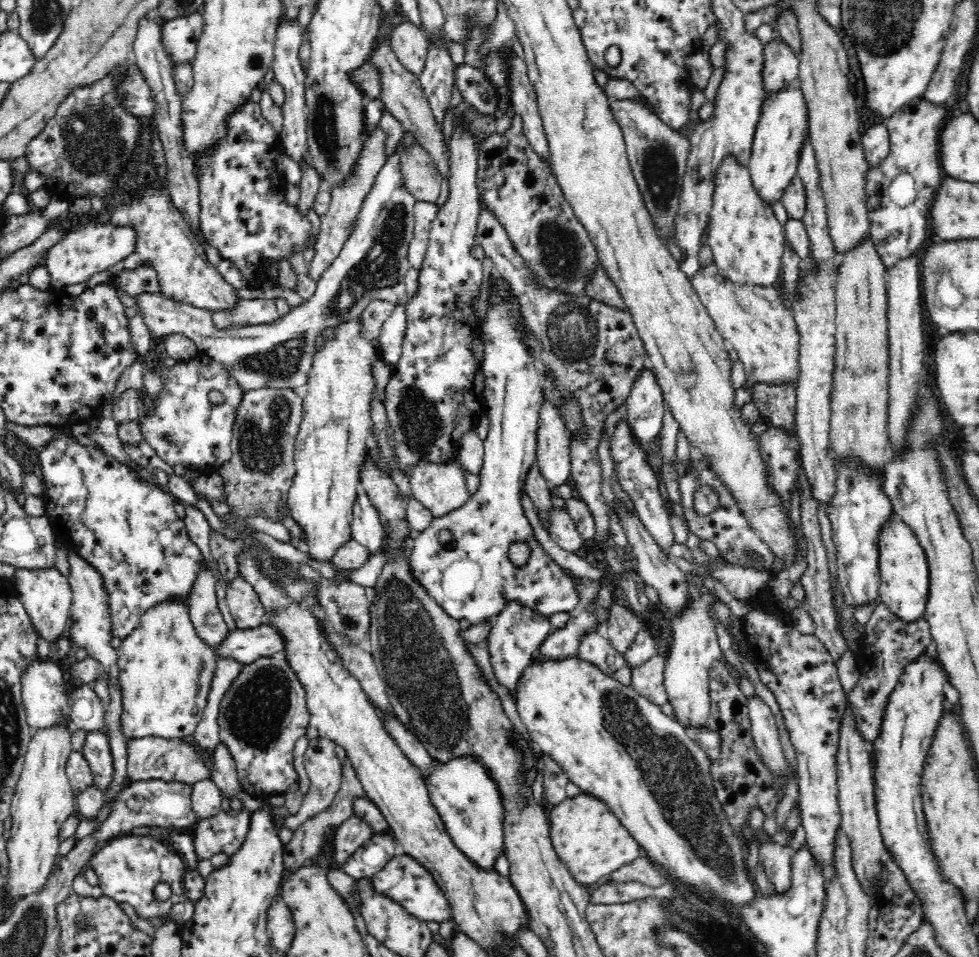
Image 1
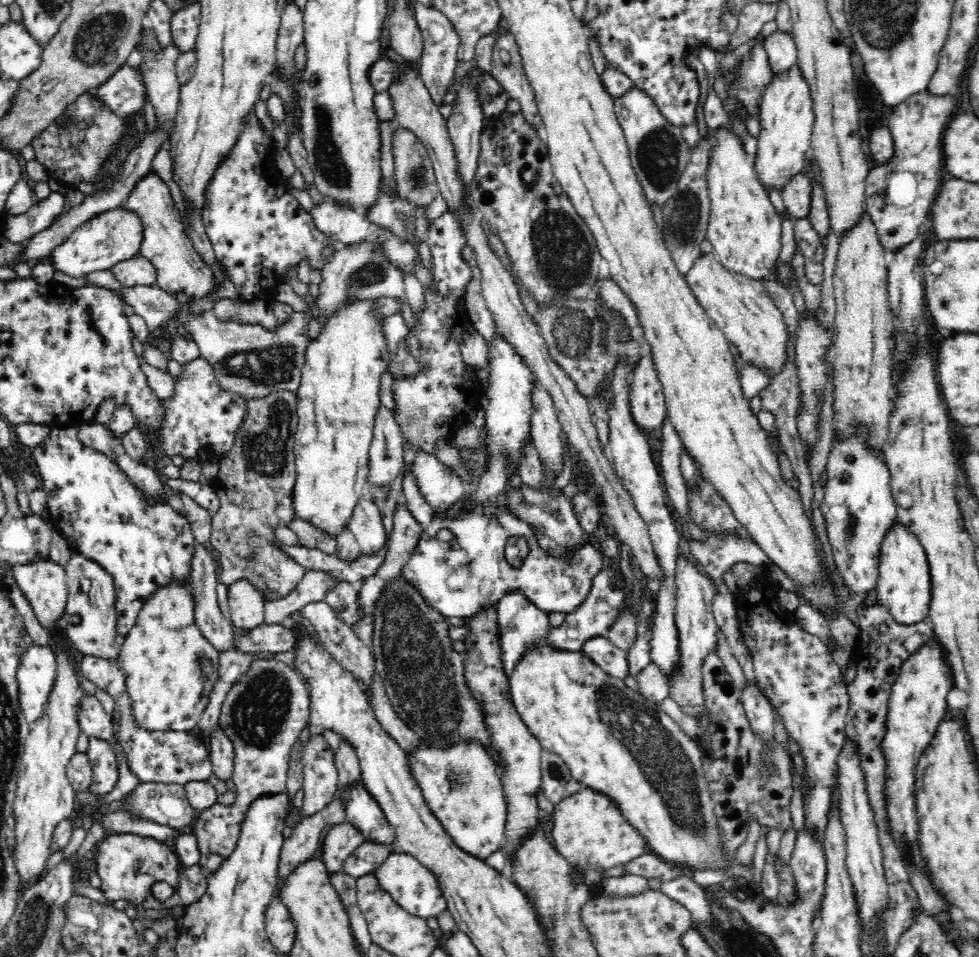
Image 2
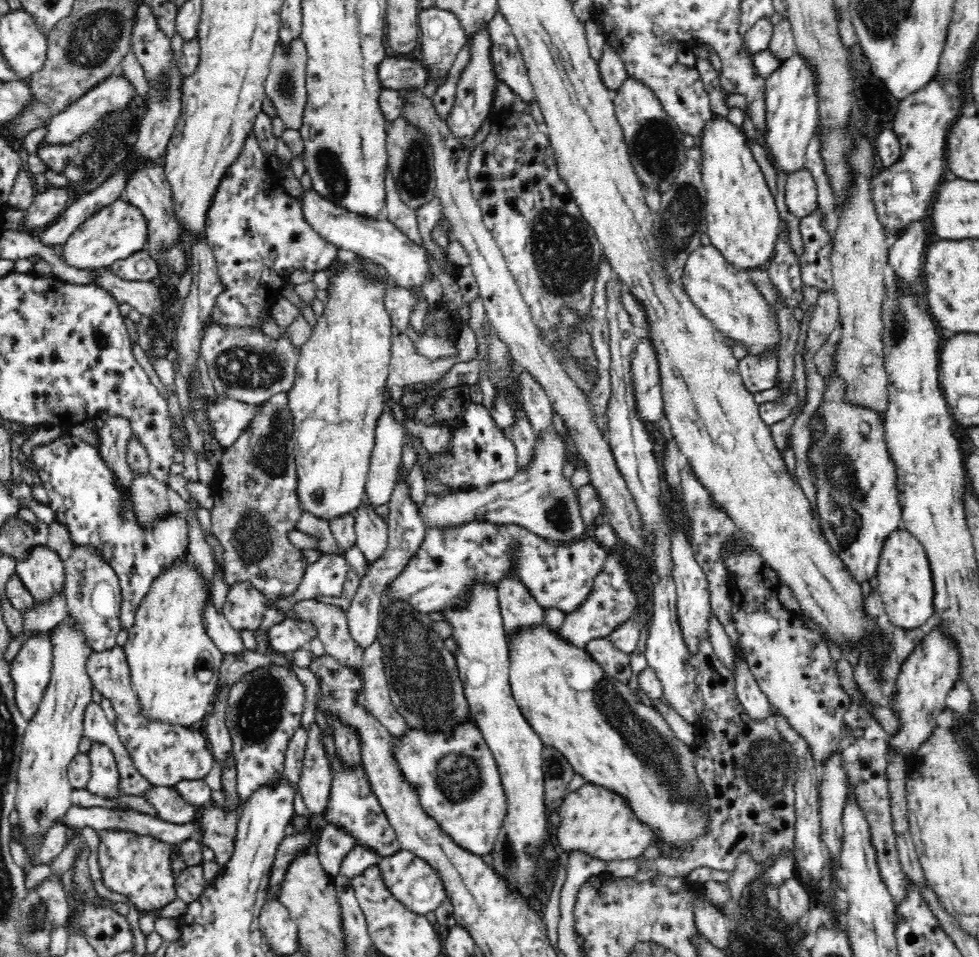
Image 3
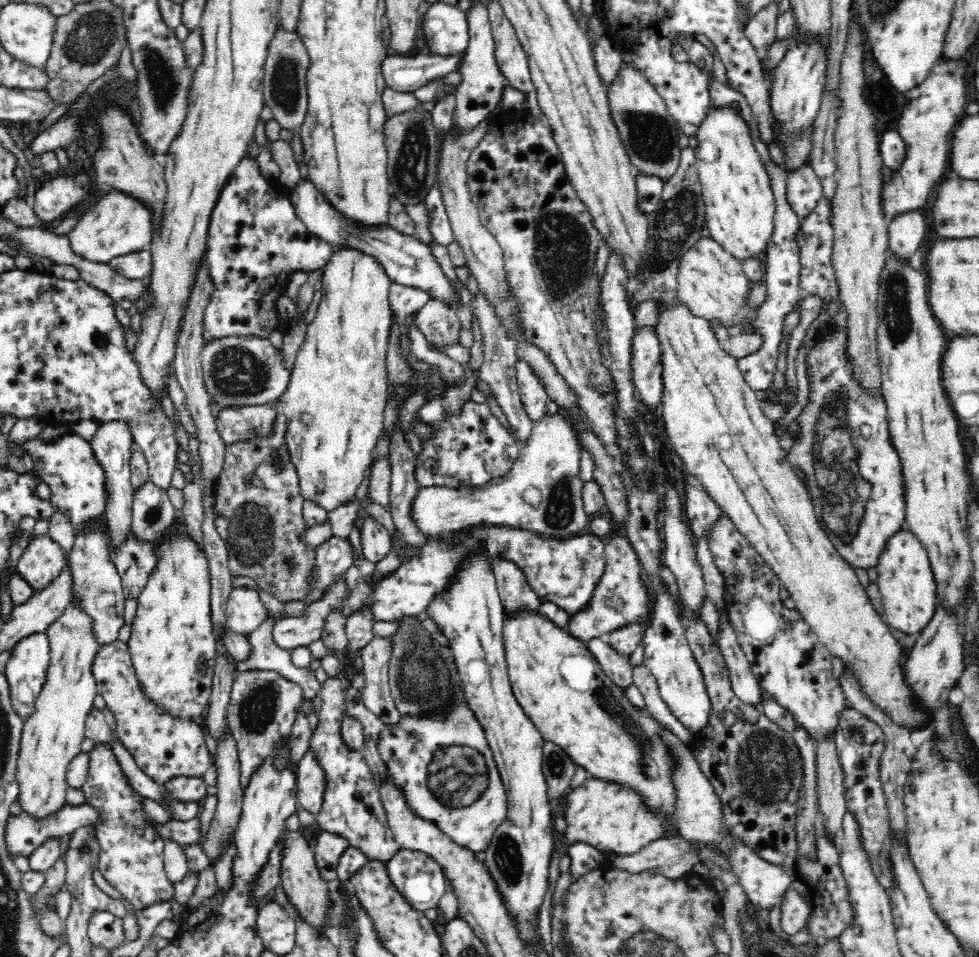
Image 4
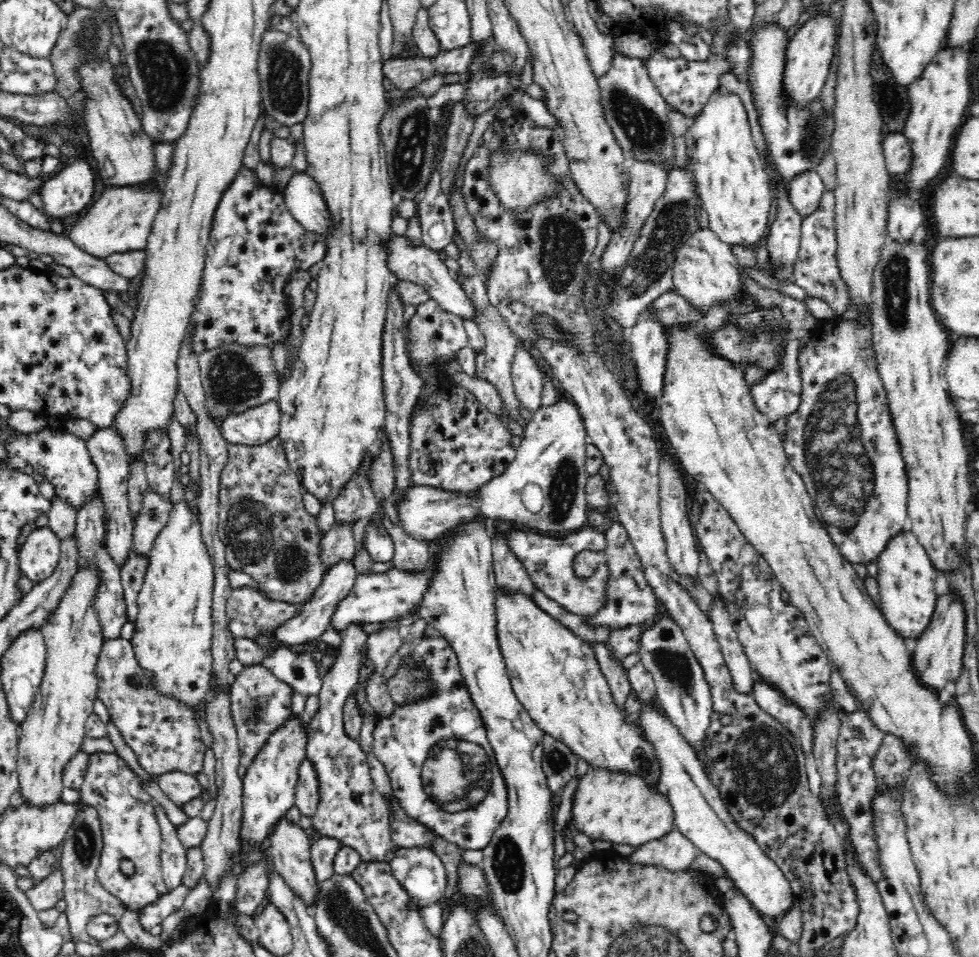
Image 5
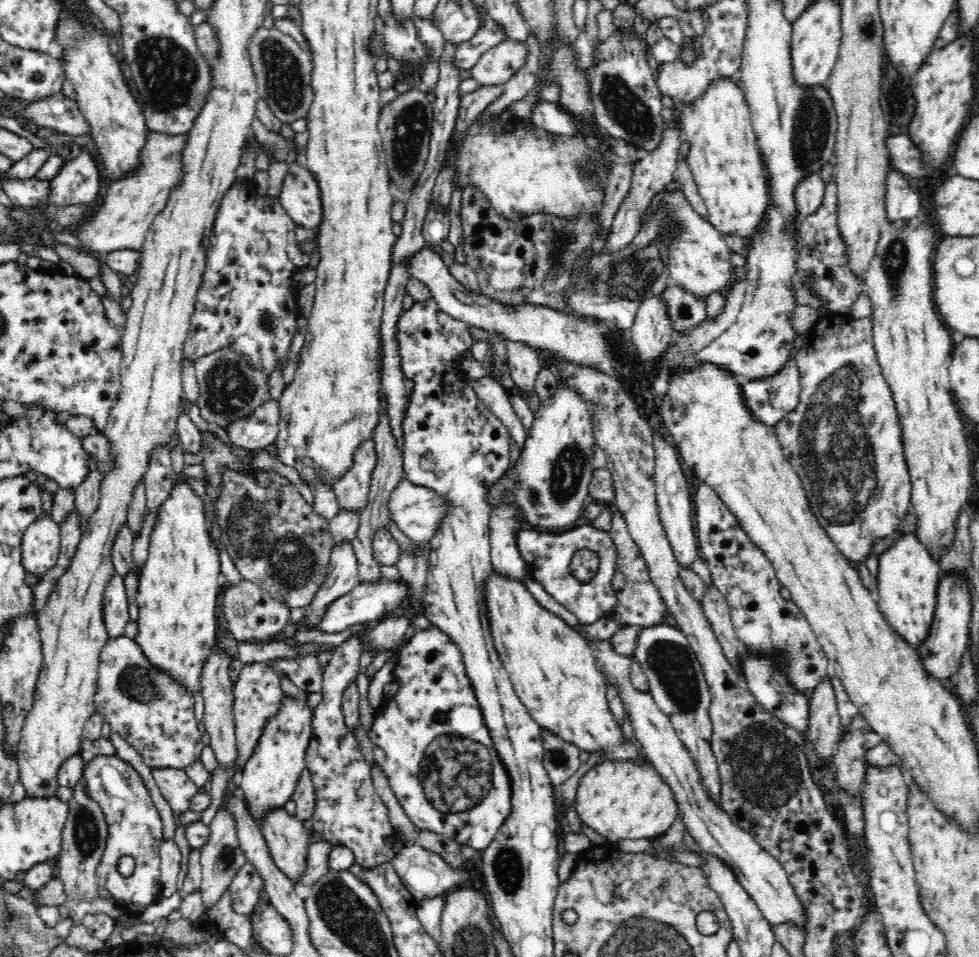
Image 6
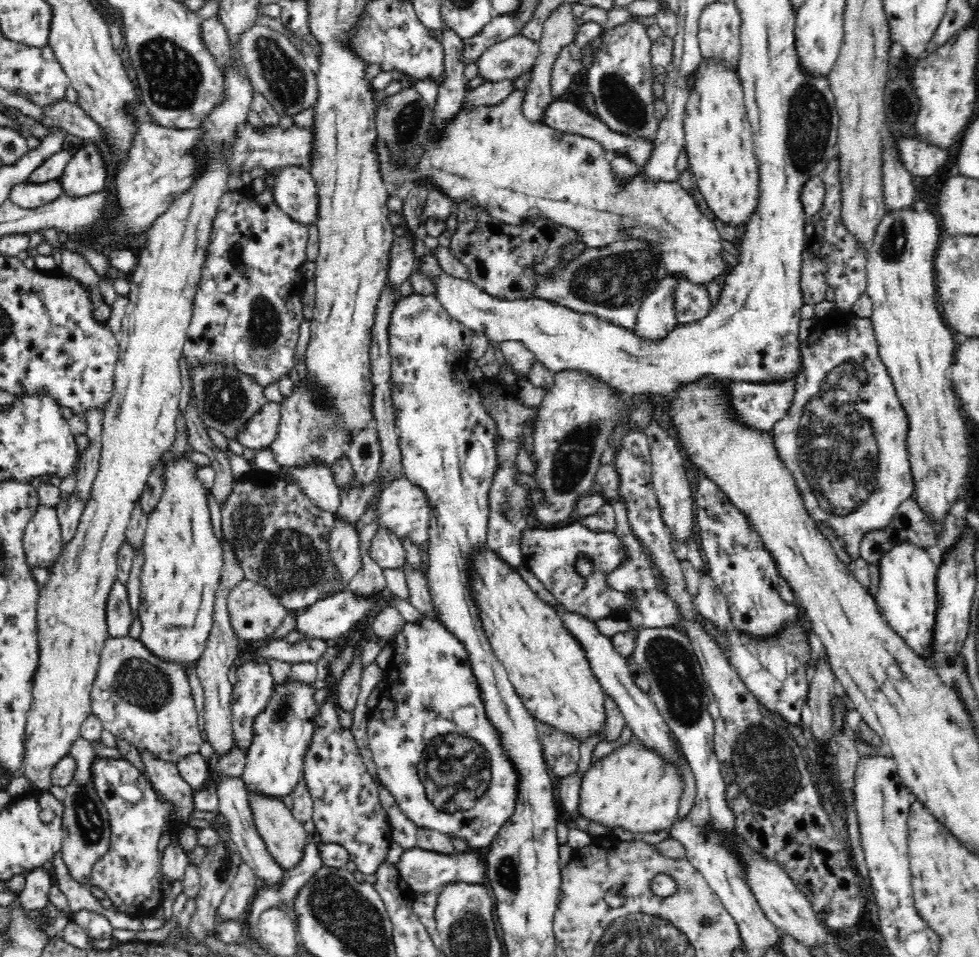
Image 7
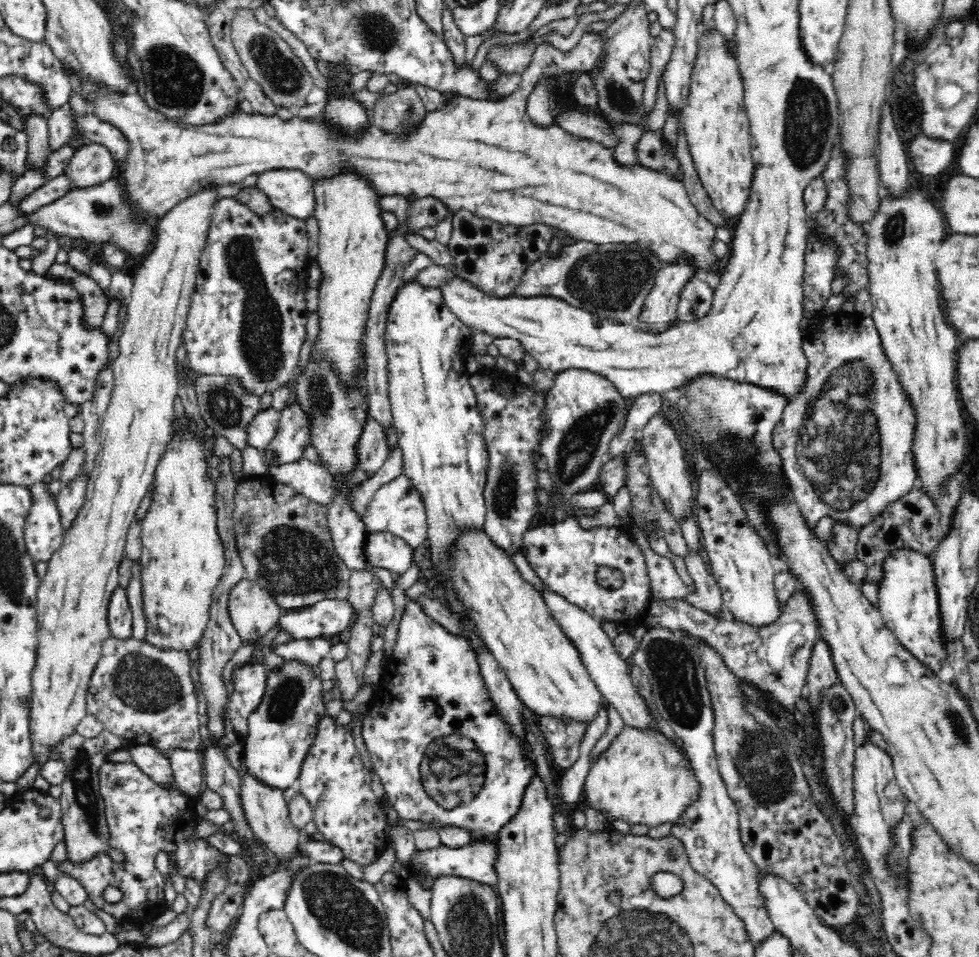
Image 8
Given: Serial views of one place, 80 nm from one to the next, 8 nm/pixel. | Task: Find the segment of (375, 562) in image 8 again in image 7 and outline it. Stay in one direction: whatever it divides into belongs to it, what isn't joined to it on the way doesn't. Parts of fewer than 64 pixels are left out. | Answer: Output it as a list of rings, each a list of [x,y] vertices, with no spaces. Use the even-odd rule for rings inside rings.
[[[378,528],[370,539],[370,546],[367,550],[370,559],[380,568],[404,569],[407,566],[406,548],[399,536],[389,530]]]

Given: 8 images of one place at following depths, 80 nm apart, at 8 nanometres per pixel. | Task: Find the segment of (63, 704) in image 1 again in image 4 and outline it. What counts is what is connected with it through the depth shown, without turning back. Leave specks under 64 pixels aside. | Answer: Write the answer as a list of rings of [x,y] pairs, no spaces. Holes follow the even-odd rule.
[[[34,633],[22,638],[10,652],[3,675],[6,677],[12,710],[16,717],[25,720],[34,714],[38,693],[46,680],[49,667],[50,644],[45,633]]]

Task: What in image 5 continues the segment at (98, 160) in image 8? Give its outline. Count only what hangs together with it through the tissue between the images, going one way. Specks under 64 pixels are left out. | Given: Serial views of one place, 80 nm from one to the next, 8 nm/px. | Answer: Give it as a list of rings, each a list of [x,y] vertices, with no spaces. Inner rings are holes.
[[[85,160],[65,166],[53,176],[44,179],[40,190],[42,210],[59,222],[61,218],[79,212],[94,200],[96,174]]]

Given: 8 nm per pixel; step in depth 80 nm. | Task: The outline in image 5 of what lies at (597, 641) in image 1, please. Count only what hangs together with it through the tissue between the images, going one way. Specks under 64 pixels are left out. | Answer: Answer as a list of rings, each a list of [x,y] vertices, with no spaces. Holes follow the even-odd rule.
[[[604,642],[596,643],[593,649],[601,671],[607,680],[614,706],[622,711],[625,709],[625,702],[631,690],[626,670],[619,666],[619,662],[615,660],[615,656],[610,653]]]

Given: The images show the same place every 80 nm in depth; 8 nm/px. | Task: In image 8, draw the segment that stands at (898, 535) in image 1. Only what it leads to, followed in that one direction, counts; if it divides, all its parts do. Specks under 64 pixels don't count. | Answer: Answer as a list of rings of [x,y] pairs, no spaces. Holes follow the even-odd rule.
[[[909,548],[896,550],[890,554],[883,565],[883,577],[879,583],[878,606],[877,609],[881,614],[884,625],[898,639],[903,646],[914,658],[920,661],[927,669],[935,674],[942,670],[948,658],[949,642],[946,641],[945,632],[943,631],[943,619],[940,610],[939,595],[935,586],[935,575],[933,563],[928,557],[924,557],[919,552],[914,552]]]

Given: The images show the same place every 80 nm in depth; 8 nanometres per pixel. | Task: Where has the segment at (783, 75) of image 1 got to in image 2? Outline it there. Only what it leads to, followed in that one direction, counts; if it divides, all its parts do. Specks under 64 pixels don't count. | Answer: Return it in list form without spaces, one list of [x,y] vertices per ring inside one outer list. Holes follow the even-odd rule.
[[[777,29],[774,34],[764,38],[762,45],[770,57],[774,74],[789,69],[797,61],[797,46],[790,31]]]

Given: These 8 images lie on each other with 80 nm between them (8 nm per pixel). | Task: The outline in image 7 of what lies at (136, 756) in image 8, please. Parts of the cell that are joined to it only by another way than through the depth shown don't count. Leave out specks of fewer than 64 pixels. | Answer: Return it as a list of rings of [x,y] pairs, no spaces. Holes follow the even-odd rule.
[[[148,749],[139,751],[144,764],[145,775],[150,782],[173,803],[176,803],[176,820],[182,824],[182,830],[190,826],[190,814],[194,810],[193,791],[182,780],[175,763],[162,759]]]

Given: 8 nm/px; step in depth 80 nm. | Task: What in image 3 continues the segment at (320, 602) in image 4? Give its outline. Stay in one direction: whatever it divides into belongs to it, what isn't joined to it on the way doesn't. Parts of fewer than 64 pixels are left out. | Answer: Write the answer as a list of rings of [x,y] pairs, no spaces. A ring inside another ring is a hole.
[[[286,617],[280,624],[272,626],[268,640],[278,652],[295,652],[307,648],[314,638],[321,638],[316,624],[309,620]]]

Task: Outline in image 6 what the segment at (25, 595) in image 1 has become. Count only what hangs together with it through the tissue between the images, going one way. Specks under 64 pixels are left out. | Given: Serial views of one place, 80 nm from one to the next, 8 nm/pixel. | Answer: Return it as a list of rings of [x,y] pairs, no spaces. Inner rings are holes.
[[[42,511],[28,526],[21,547],[25,570],[40,579],[57,564],[61,554],[60,529],[50,511]]]

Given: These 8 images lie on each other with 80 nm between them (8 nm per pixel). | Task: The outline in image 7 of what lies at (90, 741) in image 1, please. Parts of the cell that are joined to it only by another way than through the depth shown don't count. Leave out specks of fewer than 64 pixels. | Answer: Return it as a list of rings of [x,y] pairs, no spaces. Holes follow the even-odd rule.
[[[98,758],[92,764],[92,775],[94,775],[94,786],[98,790],[98,795],[100,795],[100,799],[102,799],[106,810],[109,812],[111,844],[108,852],[92,865],[84,886],[86,888],[96,886],[96,888],[104,890],[104,894],[107,895],[104,898],[98,898],[98,900],[108,910],[126,914],[128,918],[154,917],[160,908],[165,908],[165,905],[168,904],[162,896],[158,844],[160,844],[160,840],[166,832],[177,832],[179,834],[182,831],[182,824],[176,820],[177,804],[170,799],[166,799],[154,787],[150,779],[126,759]]]

